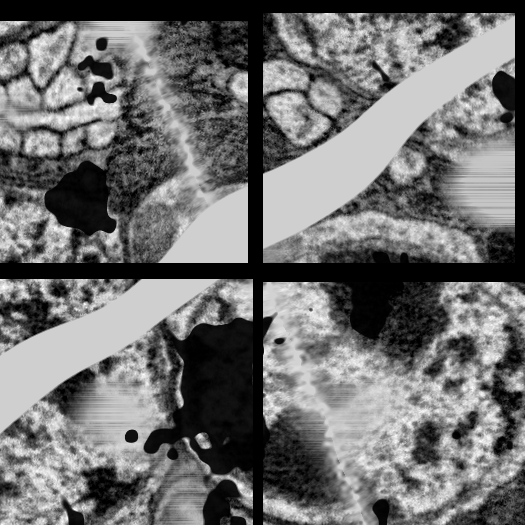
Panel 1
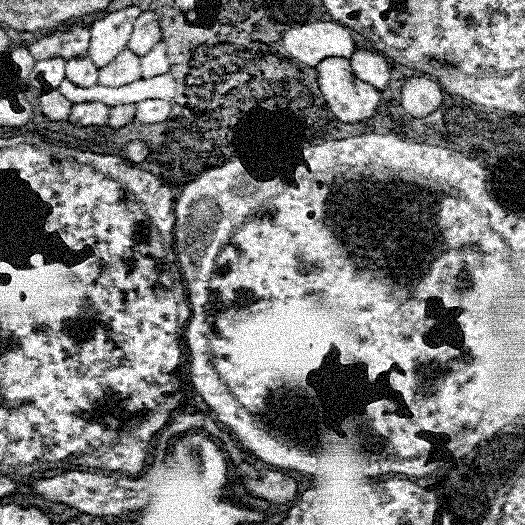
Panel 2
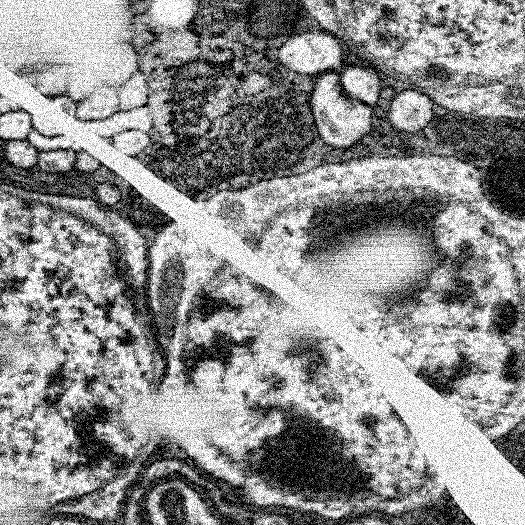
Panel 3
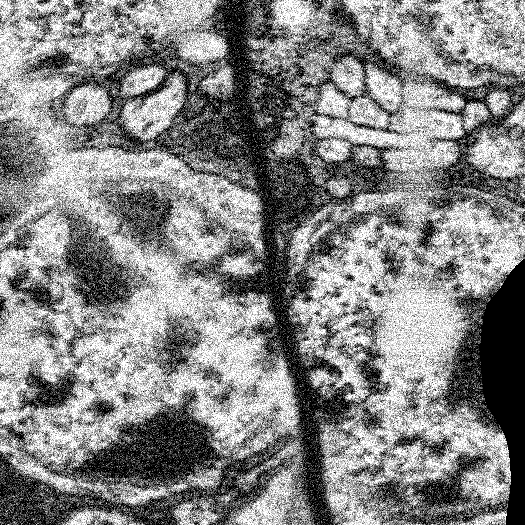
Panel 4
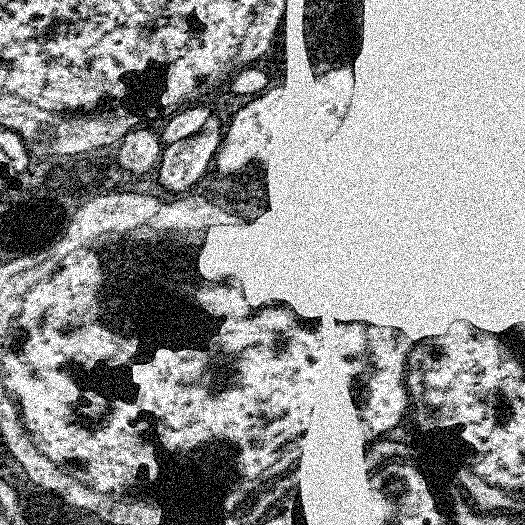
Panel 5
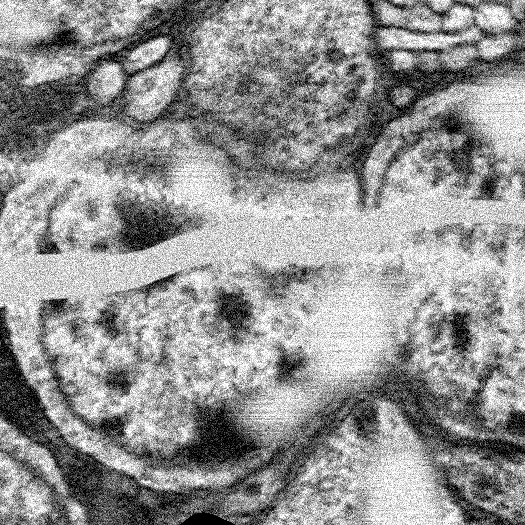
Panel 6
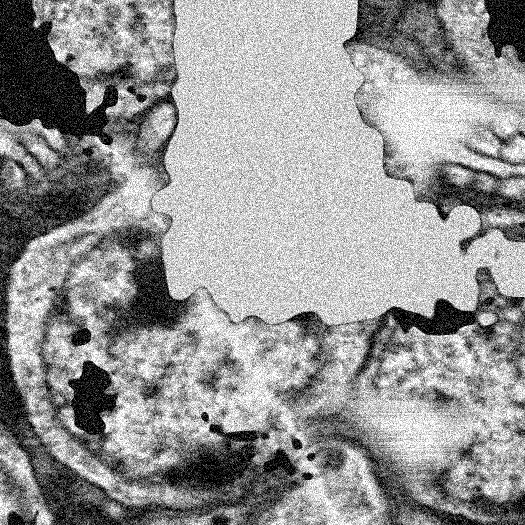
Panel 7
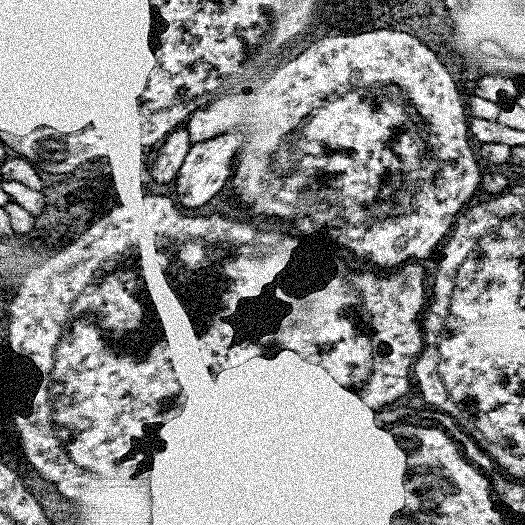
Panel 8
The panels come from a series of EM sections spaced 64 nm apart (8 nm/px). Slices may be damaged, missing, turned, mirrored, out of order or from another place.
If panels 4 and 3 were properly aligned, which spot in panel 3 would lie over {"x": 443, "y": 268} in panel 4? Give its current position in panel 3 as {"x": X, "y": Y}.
{"x": 3, "y": 268}

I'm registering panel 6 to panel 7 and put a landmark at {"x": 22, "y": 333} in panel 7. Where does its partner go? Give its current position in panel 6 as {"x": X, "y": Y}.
{"x": 23, "y": 330}

